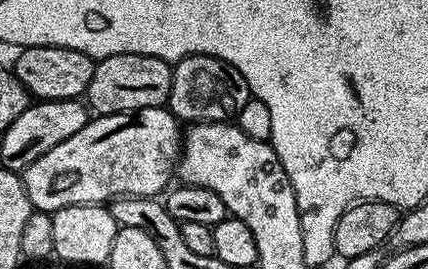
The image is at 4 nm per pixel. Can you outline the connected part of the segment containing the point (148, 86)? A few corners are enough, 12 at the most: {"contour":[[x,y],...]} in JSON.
{"contour":[[115,54],[96,62],[97,115],[164,106],[173,63]]}

